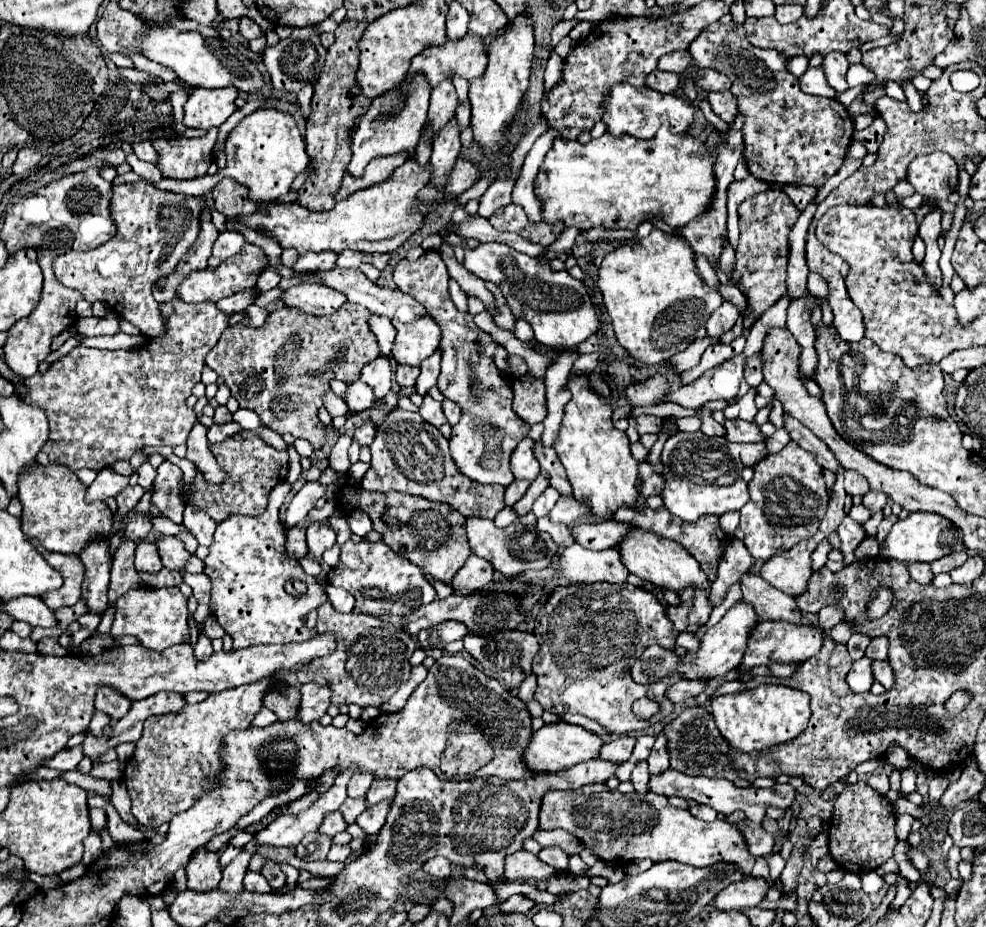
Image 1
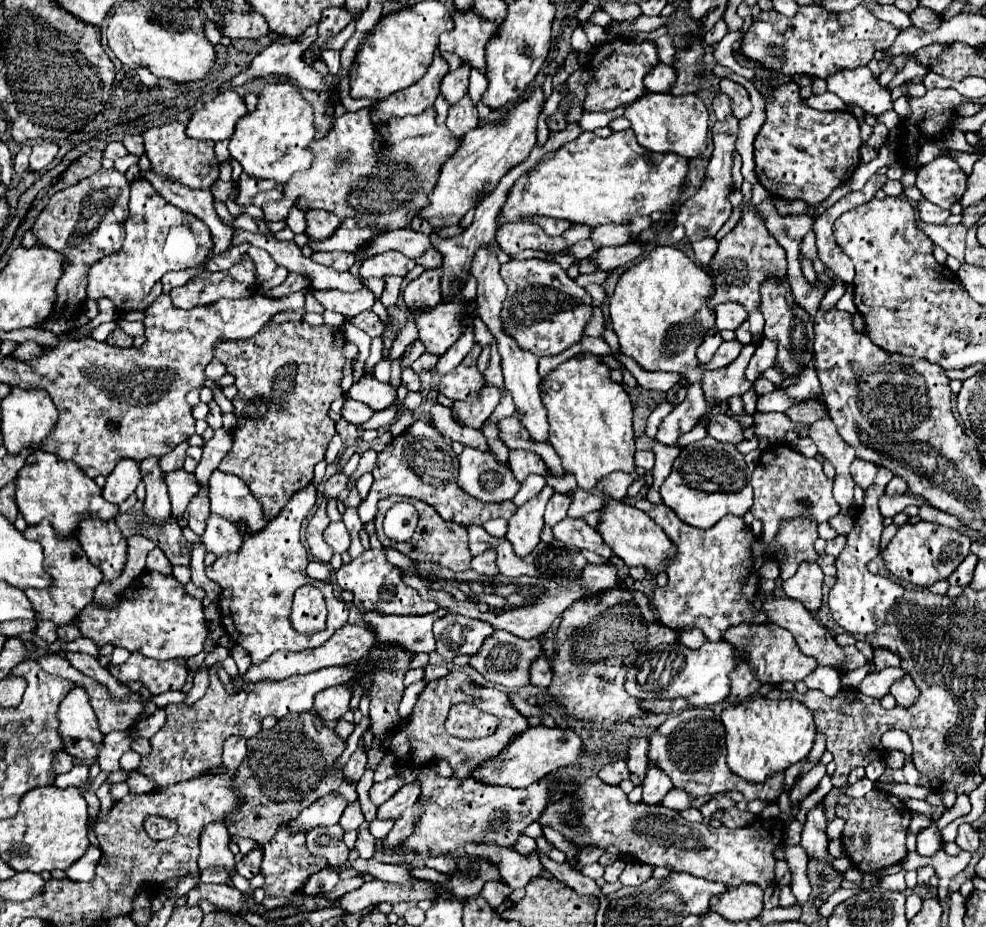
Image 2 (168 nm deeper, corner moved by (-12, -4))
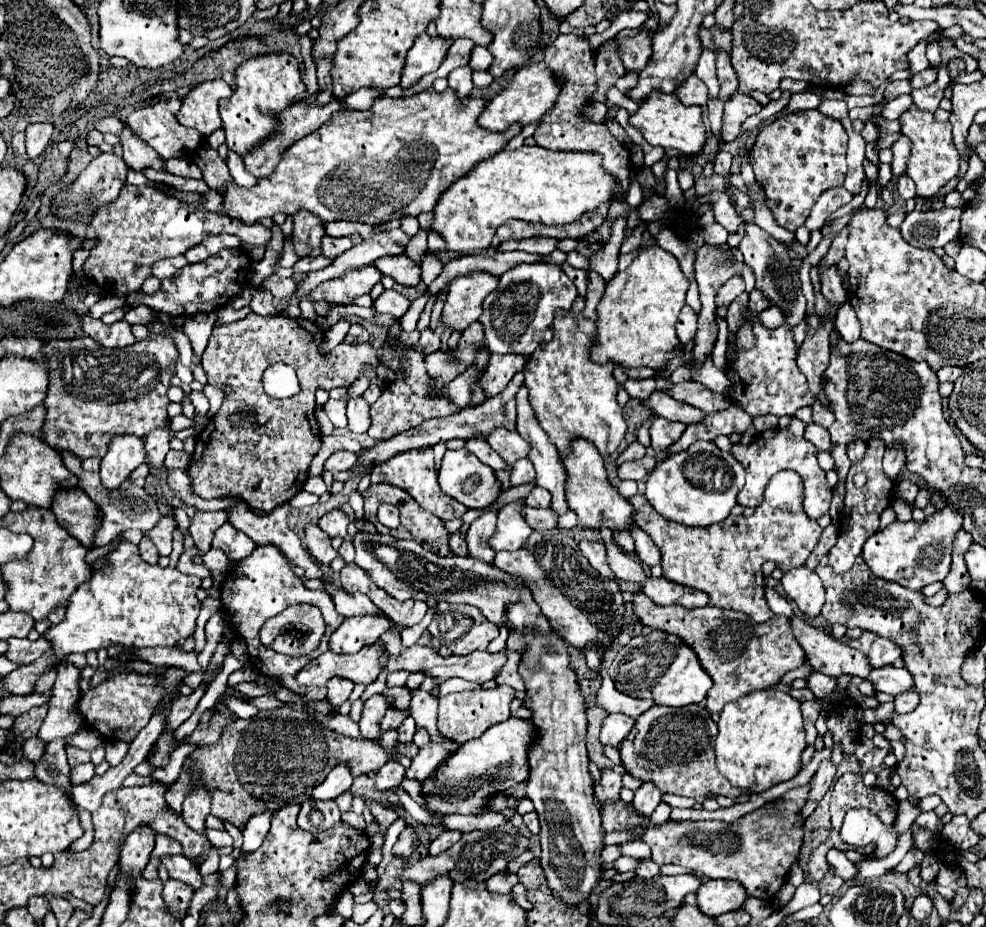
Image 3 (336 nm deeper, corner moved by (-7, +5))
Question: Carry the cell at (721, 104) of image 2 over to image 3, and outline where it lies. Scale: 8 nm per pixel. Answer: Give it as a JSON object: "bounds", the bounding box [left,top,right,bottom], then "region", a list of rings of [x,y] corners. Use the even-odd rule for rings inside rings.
{"bounds":[673,74,709,108],"region":[[[691,74],[691,76],[687,78],[687,82],[683,82],[673,94],[675,94],[683,104],[687,104],[687,106],[695,104],[695,106],[705,108],[705,102],[709,100],[709,96],[707,96],[707,86],[705,86],[699,78],[695,78],[695,74]]]}

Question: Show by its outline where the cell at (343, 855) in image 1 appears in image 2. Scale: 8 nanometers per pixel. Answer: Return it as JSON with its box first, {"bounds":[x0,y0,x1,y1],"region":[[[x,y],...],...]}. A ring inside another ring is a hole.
{"bounds":[354,823,376,859],"region":[[[362,823],[358,829],[358,841],[354,845],[354,849],[358,851],[358,857],[370,859],[374,855],[374,845],[376,845],[376,841],[368,831],[368,823]]]}

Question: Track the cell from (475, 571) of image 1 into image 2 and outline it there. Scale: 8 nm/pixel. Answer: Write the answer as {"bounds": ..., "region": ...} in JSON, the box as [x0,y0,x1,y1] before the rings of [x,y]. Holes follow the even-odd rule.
{"bounds":[472,551,500,577],"region":[[[486,551],[484,555],[478,555],[472,559],[472,569],[480,575],[486,575],[486,577],[496,577],[500,571],[498,571],[498,565],[496,565],[496,555],[494,551]]]}

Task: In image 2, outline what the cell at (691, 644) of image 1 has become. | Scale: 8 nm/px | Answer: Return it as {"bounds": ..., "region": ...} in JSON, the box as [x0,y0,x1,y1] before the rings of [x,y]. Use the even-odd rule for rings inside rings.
{"bounds":[680,627,706,649],"region":[[[690,627],[686,631],[680,631],[680,643],[684,643],[688,649],[698,649],[704,641],[706,641],[706,637],[698,627]]]}

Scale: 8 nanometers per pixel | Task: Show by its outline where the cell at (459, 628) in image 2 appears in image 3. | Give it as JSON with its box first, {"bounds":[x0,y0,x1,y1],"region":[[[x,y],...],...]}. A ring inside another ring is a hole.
{"bounds":[429,602,499,656],"region":[[[439,602],[439,610],[429,624],[429,632],[455,656],[467,656],[475,650],[483,652],[499,634],[497,626],[491,624],[479,608],[447,602]]]}

